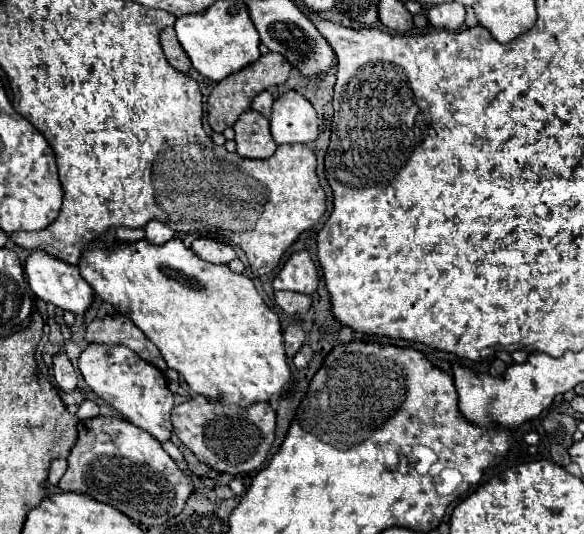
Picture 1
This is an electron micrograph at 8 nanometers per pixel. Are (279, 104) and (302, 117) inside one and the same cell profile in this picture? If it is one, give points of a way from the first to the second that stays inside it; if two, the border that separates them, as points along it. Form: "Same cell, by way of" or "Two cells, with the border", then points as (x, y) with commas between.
Same cell, by way of (300, 113)

